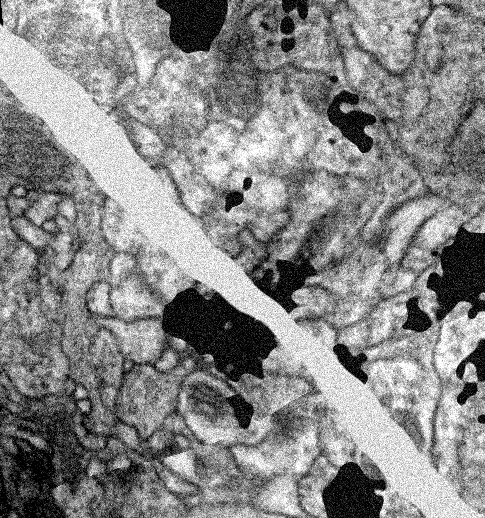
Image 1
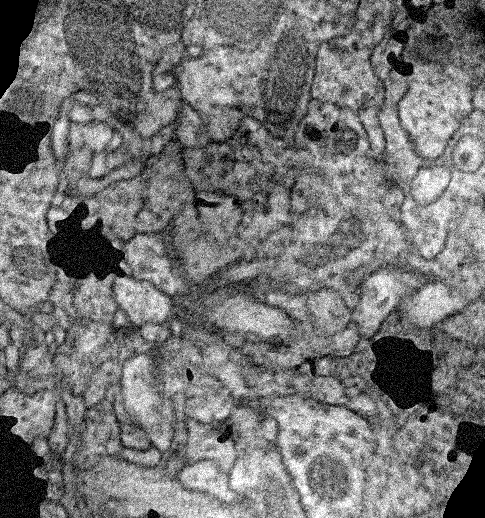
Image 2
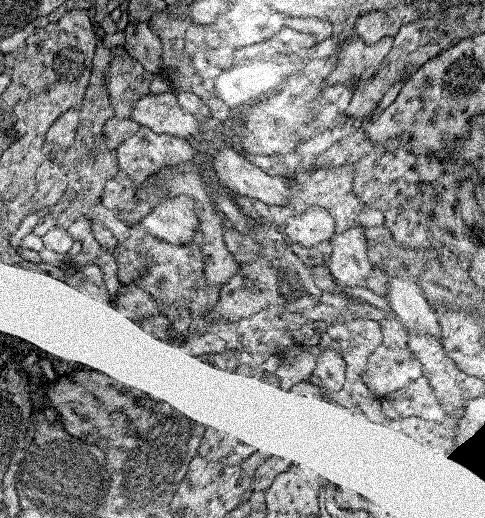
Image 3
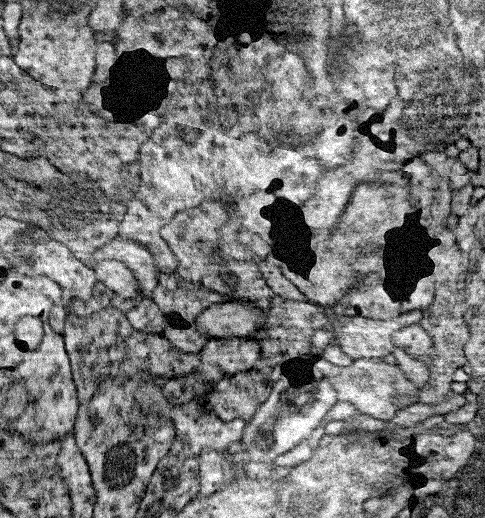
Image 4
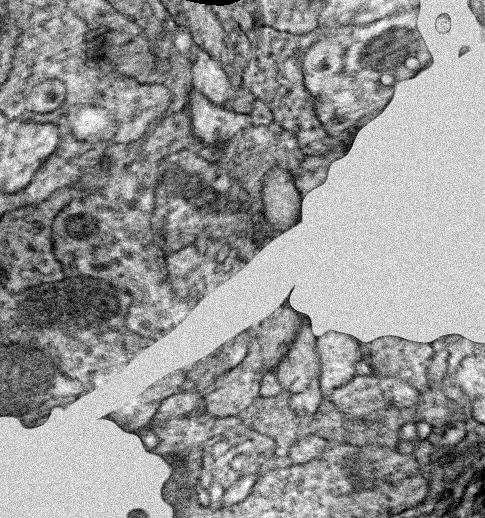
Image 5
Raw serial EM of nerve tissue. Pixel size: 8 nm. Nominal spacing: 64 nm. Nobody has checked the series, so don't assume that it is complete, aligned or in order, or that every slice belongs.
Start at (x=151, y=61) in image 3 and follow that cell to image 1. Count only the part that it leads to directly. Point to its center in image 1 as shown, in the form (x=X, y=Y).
(x=107, y=395)

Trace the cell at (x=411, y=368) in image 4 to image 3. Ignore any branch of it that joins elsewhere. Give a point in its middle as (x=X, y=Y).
(x=125, y=79)

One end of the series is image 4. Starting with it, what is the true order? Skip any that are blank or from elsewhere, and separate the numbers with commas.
4, 1, 5, 2, 3

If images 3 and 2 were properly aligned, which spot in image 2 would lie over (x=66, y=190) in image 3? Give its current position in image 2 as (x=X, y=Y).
(x=58, y=189)

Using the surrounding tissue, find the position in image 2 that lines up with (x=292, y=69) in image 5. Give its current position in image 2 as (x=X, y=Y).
(x=363, y=406)

